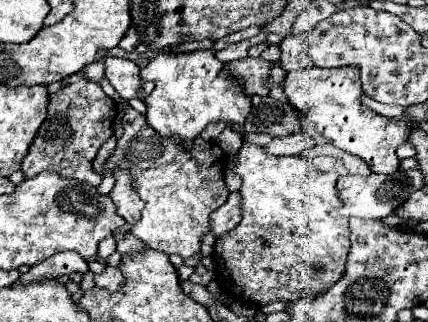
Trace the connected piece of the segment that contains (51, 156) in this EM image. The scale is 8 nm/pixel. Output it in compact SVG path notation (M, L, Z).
M82 73L70 75L64 81L48 85L48 117L44 119L38 135L34 137L26 157L22 159L22 173L26 179L50 169L64 177L82 179L94 187L100 185L102 177L92 171L92 161L102 147L114 135L114 101L94 81L82 77Z

